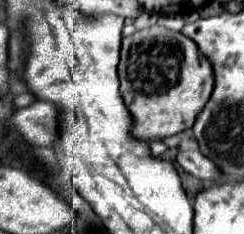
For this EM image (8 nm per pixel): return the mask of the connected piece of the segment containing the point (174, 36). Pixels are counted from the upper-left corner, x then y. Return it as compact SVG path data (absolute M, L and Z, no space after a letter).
M163 26L137 30L123 38L119 82L123 102L133 120L131 136L143 142L189 130L213 92L211 64L197 50L197 44Z

